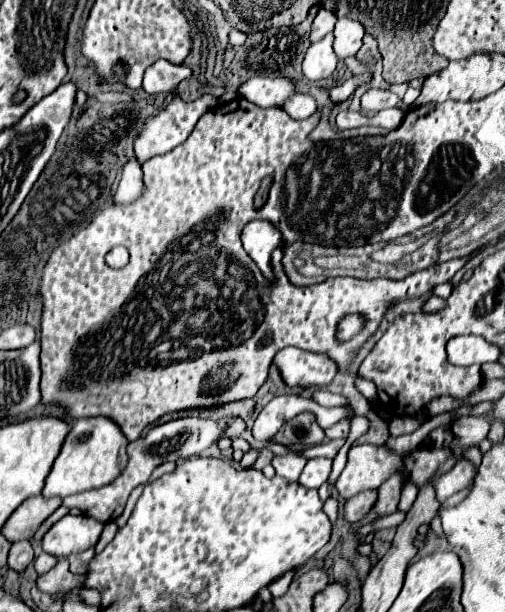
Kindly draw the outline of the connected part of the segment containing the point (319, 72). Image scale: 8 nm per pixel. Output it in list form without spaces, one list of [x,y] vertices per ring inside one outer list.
[[[328,33],[322,41],[310,45],[310,49],[306,51],[304,63],[302,63],[306,79],[320,81],[320,79],[330,77],[336,71],[338,59],[332,51],[332,41],[334,41],[334,35]]]

